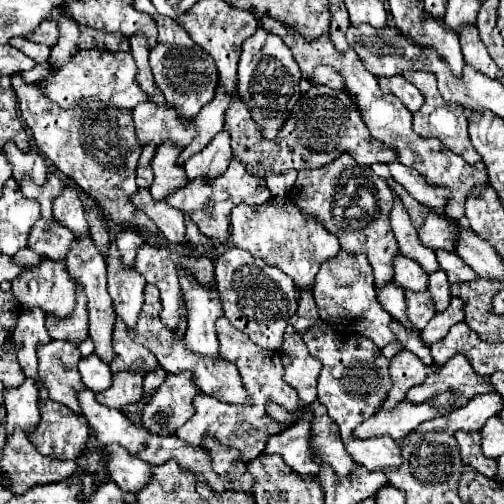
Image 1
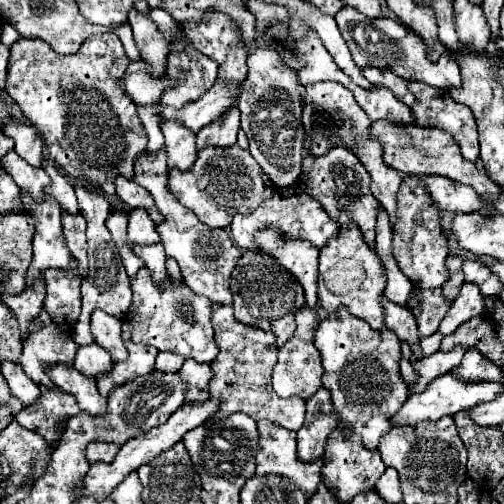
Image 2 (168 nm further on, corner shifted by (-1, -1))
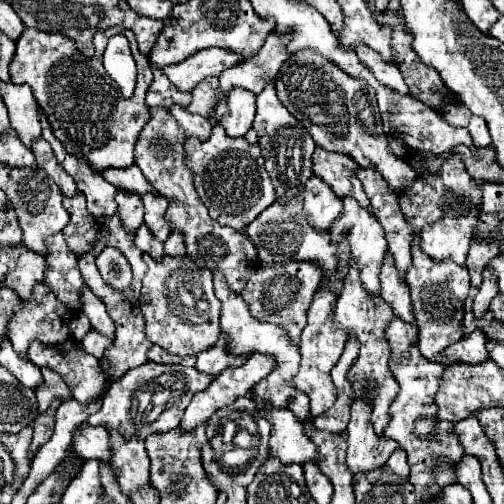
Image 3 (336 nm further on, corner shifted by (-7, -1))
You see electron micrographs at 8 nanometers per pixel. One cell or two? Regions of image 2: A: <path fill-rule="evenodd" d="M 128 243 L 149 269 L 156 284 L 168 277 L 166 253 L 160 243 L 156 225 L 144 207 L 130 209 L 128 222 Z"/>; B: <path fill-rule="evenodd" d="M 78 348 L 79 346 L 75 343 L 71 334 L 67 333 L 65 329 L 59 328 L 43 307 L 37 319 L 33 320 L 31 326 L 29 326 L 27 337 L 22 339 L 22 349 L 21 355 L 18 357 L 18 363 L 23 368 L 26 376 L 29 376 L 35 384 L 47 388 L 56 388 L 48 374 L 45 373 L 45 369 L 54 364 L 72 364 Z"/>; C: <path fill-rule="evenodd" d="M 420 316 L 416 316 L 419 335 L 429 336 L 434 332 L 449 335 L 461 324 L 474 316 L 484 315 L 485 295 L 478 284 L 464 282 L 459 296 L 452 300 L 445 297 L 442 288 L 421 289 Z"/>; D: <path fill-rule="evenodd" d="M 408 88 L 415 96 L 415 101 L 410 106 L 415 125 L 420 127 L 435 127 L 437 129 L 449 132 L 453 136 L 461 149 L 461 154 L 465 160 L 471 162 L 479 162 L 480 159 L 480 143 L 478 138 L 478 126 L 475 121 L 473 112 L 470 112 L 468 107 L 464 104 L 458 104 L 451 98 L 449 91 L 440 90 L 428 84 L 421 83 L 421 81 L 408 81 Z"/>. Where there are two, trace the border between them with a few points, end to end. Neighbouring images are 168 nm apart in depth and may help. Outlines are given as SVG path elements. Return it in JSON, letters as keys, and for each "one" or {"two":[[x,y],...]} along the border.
{"A":{"two":[[159,243],[136,243],[132,247]]},"B":"one","C":{"two":[[453,300],[438,325],[438,330]]},"D":"one"}

